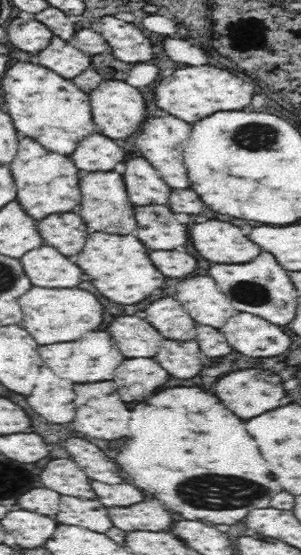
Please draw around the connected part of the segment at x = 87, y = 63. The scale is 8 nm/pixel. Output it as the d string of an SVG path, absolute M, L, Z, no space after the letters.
M52 37L50 45L38 53L40 65L54 71L54 75L60 75L68 81L78 77L80 73L92 69L92 55L86 55L78 51L74 45L66 43L62 37Z

